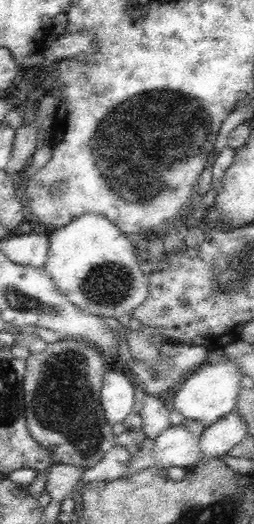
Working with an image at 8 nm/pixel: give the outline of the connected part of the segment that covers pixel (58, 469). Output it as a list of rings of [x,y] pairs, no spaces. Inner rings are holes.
[[[53,463],[46,484],[46,491],[53,502],[61,502],[73,495],[85,468],[64,463]]]

